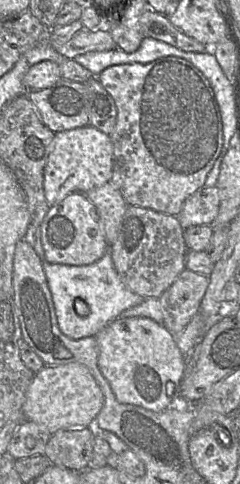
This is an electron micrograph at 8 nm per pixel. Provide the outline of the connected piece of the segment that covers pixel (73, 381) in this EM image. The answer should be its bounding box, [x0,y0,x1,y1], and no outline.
[21,362,103,435]

